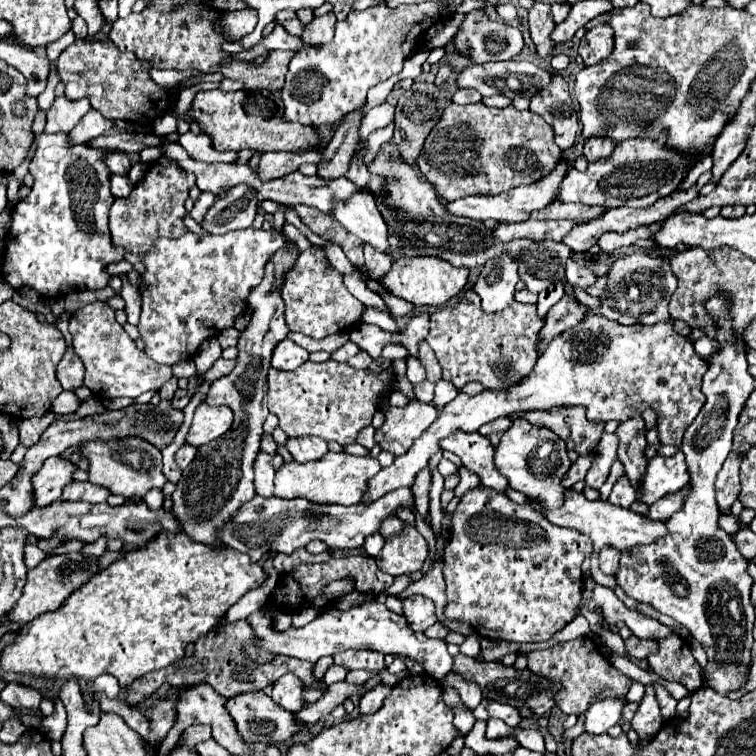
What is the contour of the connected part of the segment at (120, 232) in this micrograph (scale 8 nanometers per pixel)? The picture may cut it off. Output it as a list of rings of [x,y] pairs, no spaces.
[[[161,156],[153,164],[147,166],[145,176],[131,190],[131,196],[117,198],[111,206],[109,214],[109,230],[115,246],[123,246],[127,252],[143,254],[155,240],[159,238],[179,238],[187,232],[183,218],[187,214],[185,200],[189,198],[189,190],[195,186],[195,176],[179,168],[167,156]]]

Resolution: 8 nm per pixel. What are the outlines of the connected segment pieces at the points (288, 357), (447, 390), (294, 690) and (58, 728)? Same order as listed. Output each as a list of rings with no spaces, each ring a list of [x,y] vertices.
[[[289,338],[281,340],[275,350],[273,350],[273,360],[271,364],[275,368],[281,368],[281,370],[295,370],[299,368],[303,362],[307,362],[309,358],[309,352],[301,346],[297,346],[295,342],[291,342]]]
[[[439,380],[439,382],[435,384],[435,398],[433,398],[433,404],[443,406],[443,404],[451,402],[457,394],[459,394],[459,390],[457,390],[451,382],[447,382],[447,380]]]
[[[289,672],[289,674],[285,674],[285,676],[281,676],[275,684],[273,684],[273,694],[271,694],[271,698],[279,704],[279,706],[283,706],[285,710],[289,710],[289,712],[299,712],[303,706],[305,706],[305,702],[303,702],[303,682],[299,680],[299,676],[297,674],[293,674],[293,672]]]
[[[55,700],[55,712],[47,718],[41,720],[41,730],[43,734],[53,740],[53,738],[61,738],[63,736],[63,730],[67,726],[67,714],[65,714],[65,708],[63,708],[63,702],[61,700]]]

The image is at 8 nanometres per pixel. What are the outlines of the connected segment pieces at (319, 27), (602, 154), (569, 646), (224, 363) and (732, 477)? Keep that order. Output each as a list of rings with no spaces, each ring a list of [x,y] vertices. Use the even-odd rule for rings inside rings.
[[[333,12],[315,17],[309,26],[305,26],[305,32],[301,36],[303,44],[325,44],[331,42],[334,37],[336,23],[337,18],[335,18]]]
[[[589,138],[585,140],[583,154],[587,162],[595,162],[595,160],[605,160],[607,156],[611,156],[613,148],[615,148],[615,142],[611,138]]]
[[[577,638],[569,642],[561,642],[549,650],[537,650],[527,654],[527,668],[535,674],[541,674],[549,680],[557,680],[563,684],[563,690],[555,690],[555,700],[561,712],[565,714],[583,714],[589,706],[605,696],[625,696],[629,690],[629,678],[613,668],[599,652],[599,646],[591,638]]]
[[[219,358],[201,378],[201,382],[215,382],[215,378],[221,378],[225,374],[229,374],[231,370],[235,368],[235,360],[225,360],[225,358]]]
[[[737,450],[731,452],[731,456],[725,460],[721,472],[717,474],[715,490],[717,490],[717,504],[723,512],[729,510],[729,506],[739,498],[739,464],[743,460],[743,454]]]

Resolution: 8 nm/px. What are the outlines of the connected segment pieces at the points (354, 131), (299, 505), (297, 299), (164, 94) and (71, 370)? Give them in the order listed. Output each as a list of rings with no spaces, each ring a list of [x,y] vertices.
[[[361,108],[355,112],[349,112],[343,120],[337,132],[333,134],[333,140],[321,150],[323,160],[317,164],[317,176],[323,176],[323,180],[335,180],[345,176],[349,170],[349,164],[359,150],[359,124],[363,120]]]
[[[397,488],[387,496],[381,496],[375,502],[355,504],[355,506],[339,506],[339,504],[311,504],[309,500],[283,500],[283,498],[261,498],[255,496],[249,500],[225,526],[221,538],[227,546],[251,556],[251,560],[261,560],[263,552],[269,548],[275,552],[293,554],[299,548],[305,548],[311,540],[325,542],[331,550],[335,548],[361,548],[365,538],[381,530],[381,522],[397,516],[397,508],[415,508],[413,490]]]
[[[309,246],[305,252],[299,254],[293,270],[285,276],[281,298],[285,302],[285,318],[289,330],[301,332],[315,340],[337,332],[347,332],[351,326],[363,322],[363,314],[367,310],[363,302],[347,292],[343,284],[343,274],[331,266],[323,246]]]
[[[75,40],[65,48],[57,60],[57,72],[65,84],[65,96],[69,100],[89,98],[91,106],[105,118],[119,118],[129,124],[145,124],[167,114],[175,104],[179,86],[159,86],[151,80],[149,70],[141,66],[141,60],[133,52],[121,52],[113,42],[87,42]]]
[[[67,348],[63,360],[57,366],[57,380],[61,382],[63,390],[77,390],[83,386],[83,378],[85,378],[85,368],[83,362],[75,356],[73,348]]]

